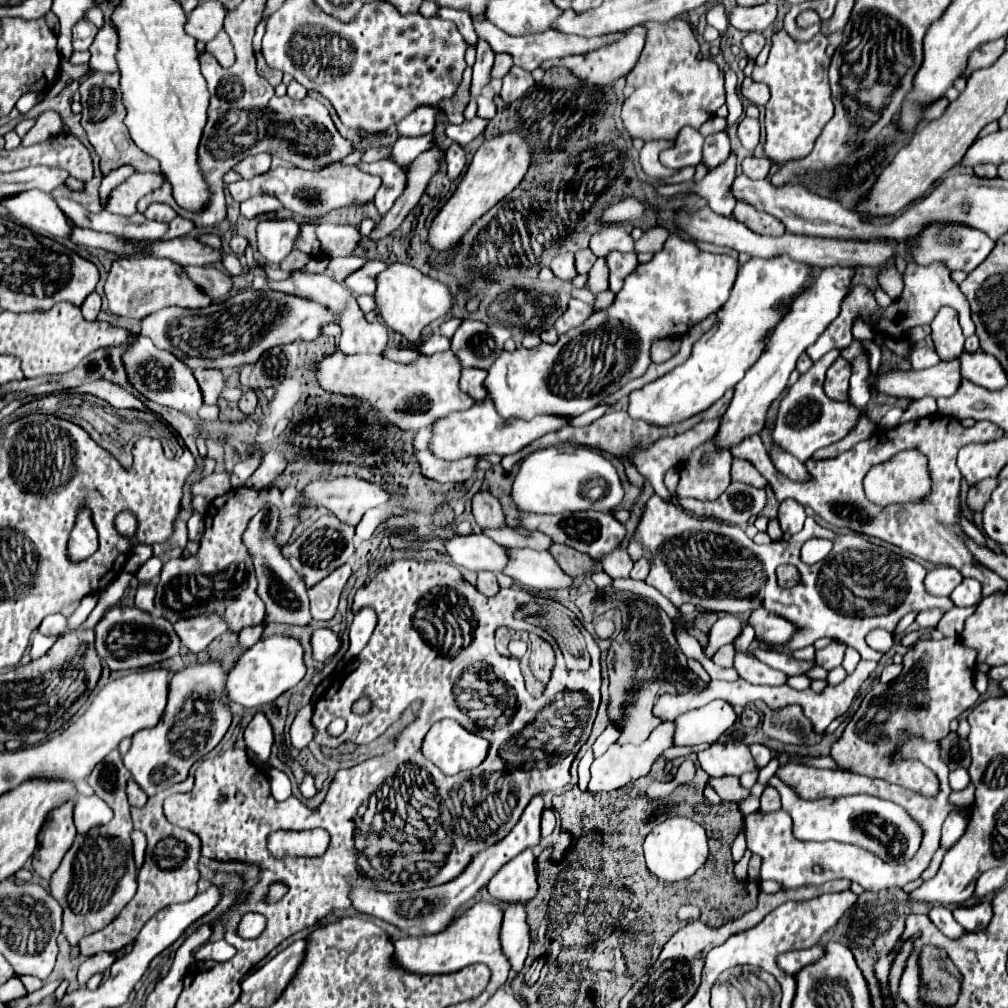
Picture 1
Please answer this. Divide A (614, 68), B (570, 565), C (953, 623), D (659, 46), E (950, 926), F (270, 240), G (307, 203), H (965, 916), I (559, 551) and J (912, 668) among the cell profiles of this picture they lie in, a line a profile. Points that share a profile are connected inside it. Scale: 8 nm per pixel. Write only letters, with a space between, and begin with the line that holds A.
A
B I
C
D
E
F
G
H
J

